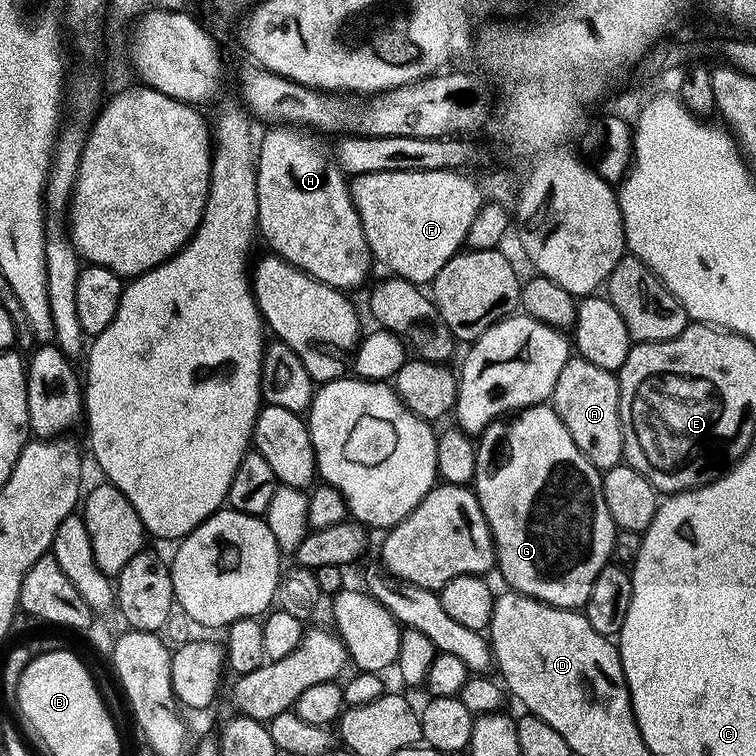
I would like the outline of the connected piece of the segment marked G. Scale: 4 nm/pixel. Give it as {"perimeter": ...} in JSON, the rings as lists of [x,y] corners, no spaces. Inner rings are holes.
{"perimeter":[[[551,403],[535,404],[529,408],[521,408],[519,412],[511,413],[489,424],[483,432],[479,433],[476,450],[476,474],[474,479],[474,491],[482,510],[486,514],[486,520],[492,530],[492,541],[496,543],[496,564],[498,572],[504,575],[504,580],[509,589],[521,592],[523,596],[529,596],[535,600],[541,600],[555,608],[583,609],[584,603],[590,598],[590,589],[594,587],[594,578],[612,560],[612,547],[618,531],[614,521],[610,518],[610,510],[606,510],[606,498],[602,498],[602,472],[588,461],[586,454],[574,446],[574,438],[570,438],[570,430],[558,418],[558,414],[552,409]]]}

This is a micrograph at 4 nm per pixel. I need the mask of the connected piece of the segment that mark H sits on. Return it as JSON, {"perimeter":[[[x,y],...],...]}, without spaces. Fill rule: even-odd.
{"perimeter":[[[272,126],[263,133],[260,154],[256,158],[258,182],[259,235],[277,256],[301,268],[306,274],[329,284],[331,288],[356,288],[368,276],[374,257],[362,228],[352,190],[333,153],[315,131],[299,126]]]}

